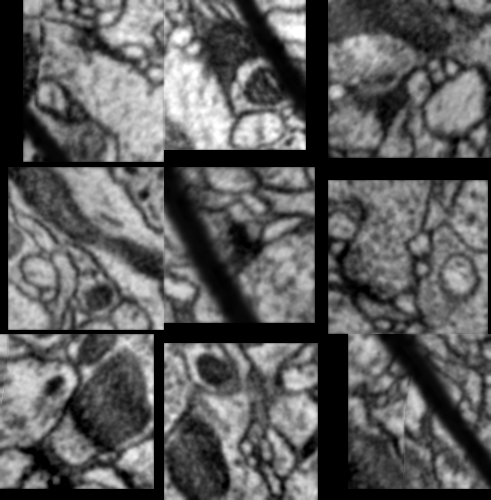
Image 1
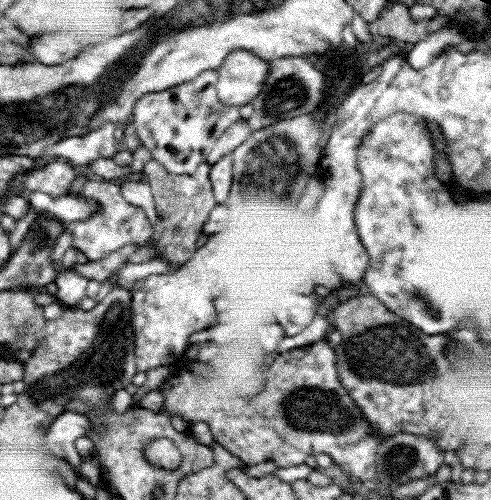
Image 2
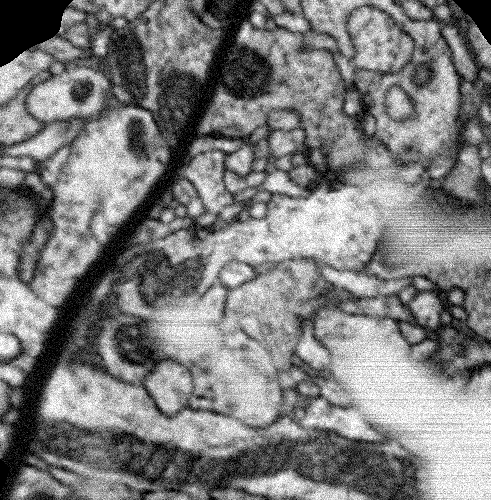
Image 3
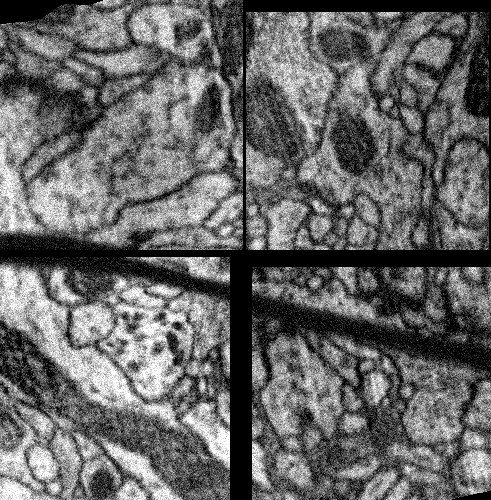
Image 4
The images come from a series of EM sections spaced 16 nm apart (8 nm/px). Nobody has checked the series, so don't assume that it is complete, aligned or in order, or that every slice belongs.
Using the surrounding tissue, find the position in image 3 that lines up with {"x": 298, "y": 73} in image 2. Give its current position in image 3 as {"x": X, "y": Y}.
{"x": 117, "y": 360}

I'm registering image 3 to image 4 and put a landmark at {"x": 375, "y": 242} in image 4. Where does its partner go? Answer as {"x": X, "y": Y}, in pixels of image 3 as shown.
{"x": 305, "y": 139}

